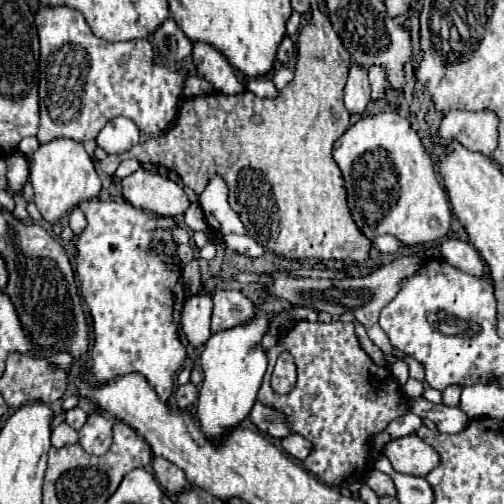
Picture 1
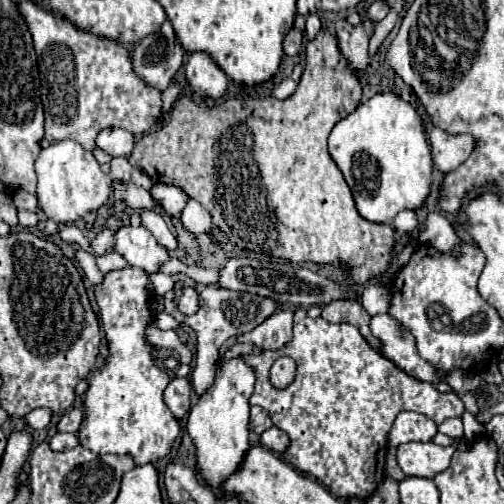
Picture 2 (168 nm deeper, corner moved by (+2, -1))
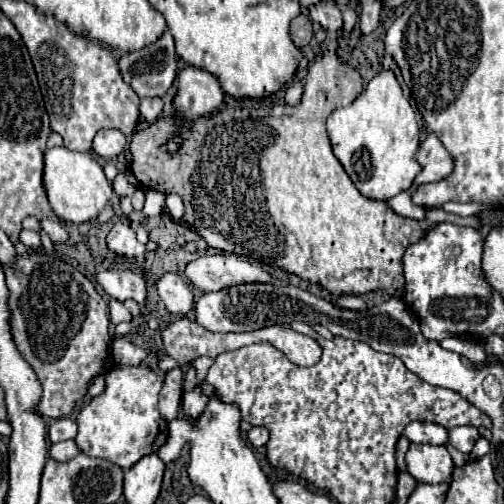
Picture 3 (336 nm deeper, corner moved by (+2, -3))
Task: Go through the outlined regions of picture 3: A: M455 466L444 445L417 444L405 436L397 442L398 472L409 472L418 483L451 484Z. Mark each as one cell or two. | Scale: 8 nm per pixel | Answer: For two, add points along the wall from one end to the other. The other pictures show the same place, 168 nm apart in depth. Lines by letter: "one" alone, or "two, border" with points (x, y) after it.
A: two, border (411, 442), (404, 456), (406, 471)

